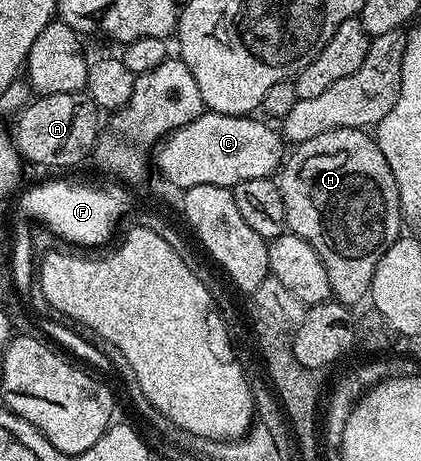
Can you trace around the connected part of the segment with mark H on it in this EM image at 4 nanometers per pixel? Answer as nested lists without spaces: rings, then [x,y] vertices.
[[[334,128],[333,130],[325,130],[325,134],[317,134],[313,138],[309,138],[303,144],[298,145],[294,151],[295,153],[292,156],[290,153],[284,159],[277,172],[277,183],[281,190],[281,198],[285,202],[287,228],[294,236],[305,238],[305,242],[309,242],[309,246],[313,246],[313,250],[317,250],[317,254],[325,266],[325,274],[329,274],[329,286],[331,287],[332,297],[341,304],[355,306],[355,303],[362,296],[364,299],[370,293],[373,274],[377,270],[377,262],[381,262],[385,250],[389,250],[389,246],[393,246],[393,242],[399,239],[401,235],[399,227],[405,224],[403,207],[399,204],[399,191],[397,190],[397,182],[393,178],[393,170],[389,166],[389,162],[385,162],[385,154],[381,154],[379,143],[376,142],[374,135],[362,128]]]

